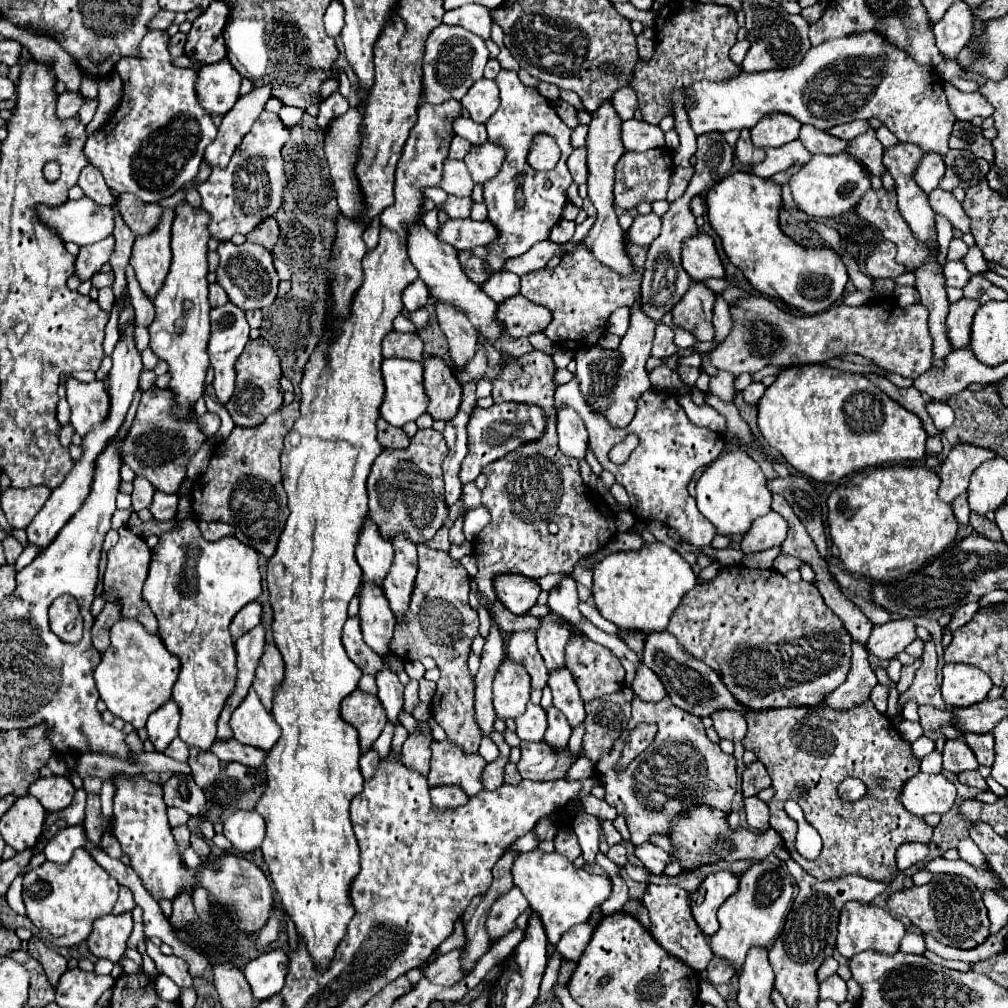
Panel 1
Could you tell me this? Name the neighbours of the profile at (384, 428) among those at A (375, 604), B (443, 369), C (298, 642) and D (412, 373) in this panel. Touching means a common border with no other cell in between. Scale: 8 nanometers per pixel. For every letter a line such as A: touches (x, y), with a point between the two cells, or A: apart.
A: apart
B: apart
C: touches (377, 432)
D: touches (389, 422)

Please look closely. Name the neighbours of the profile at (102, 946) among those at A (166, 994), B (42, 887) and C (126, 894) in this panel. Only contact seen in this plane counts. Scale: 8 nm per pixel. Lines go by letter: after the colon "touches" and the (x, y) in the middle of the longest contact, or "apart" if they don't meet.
A: apart
B: touches (93, 923)
C: touches (121, 913)

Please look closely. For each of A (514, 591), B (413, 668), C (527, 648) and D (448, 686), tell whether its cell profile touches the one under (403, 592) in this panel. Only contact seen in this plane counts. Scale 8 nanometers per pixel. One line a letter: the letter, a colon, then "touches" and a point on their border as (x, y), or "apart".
A: apart
B: apart
C: apart
D: touches (414, 584)

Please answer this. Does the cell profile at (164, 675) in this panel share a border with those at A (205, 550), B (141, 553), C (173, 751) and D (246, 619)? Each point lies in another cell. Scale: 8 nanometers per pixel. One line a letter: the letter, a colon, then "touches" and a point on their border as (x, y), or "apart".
A: touches (173, 655)
B: touches (145, 629)
C: apart
D: apart

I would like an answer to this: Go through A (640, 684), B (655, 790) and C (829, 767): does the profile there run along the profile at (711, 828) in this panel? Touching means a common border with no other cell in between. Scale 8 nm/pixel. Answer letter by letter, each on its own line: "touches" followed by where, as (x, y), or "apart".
A: apart
B: touches (694, 807)
C: touches (778, 834)

